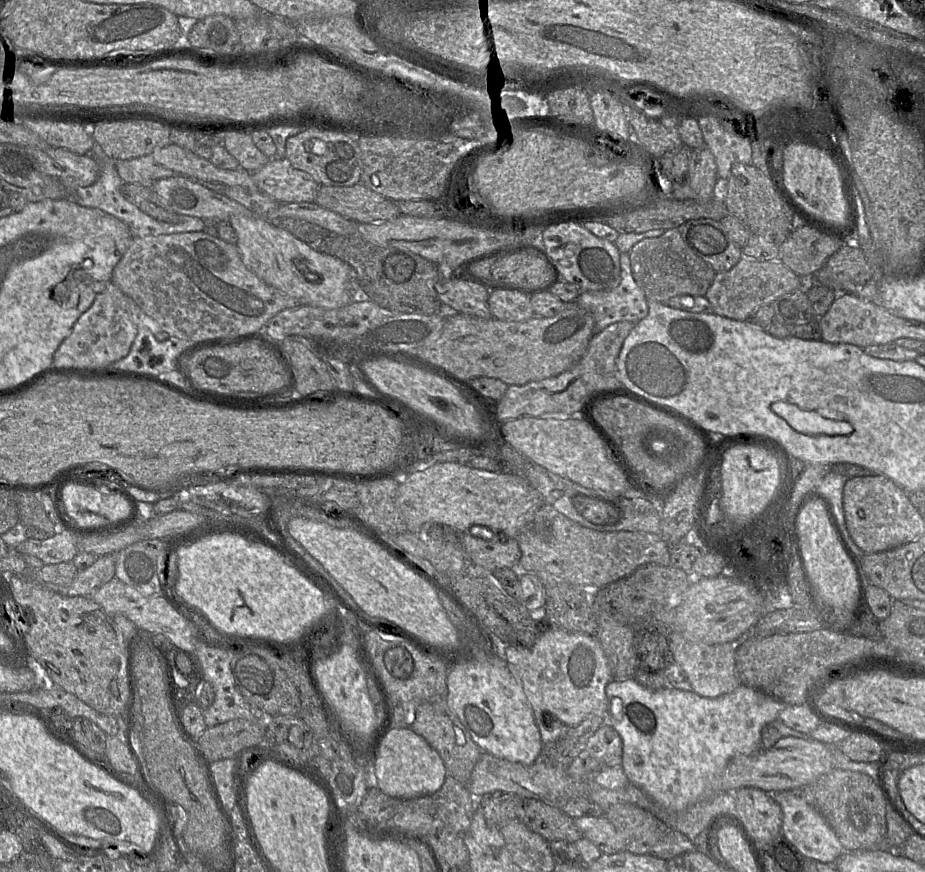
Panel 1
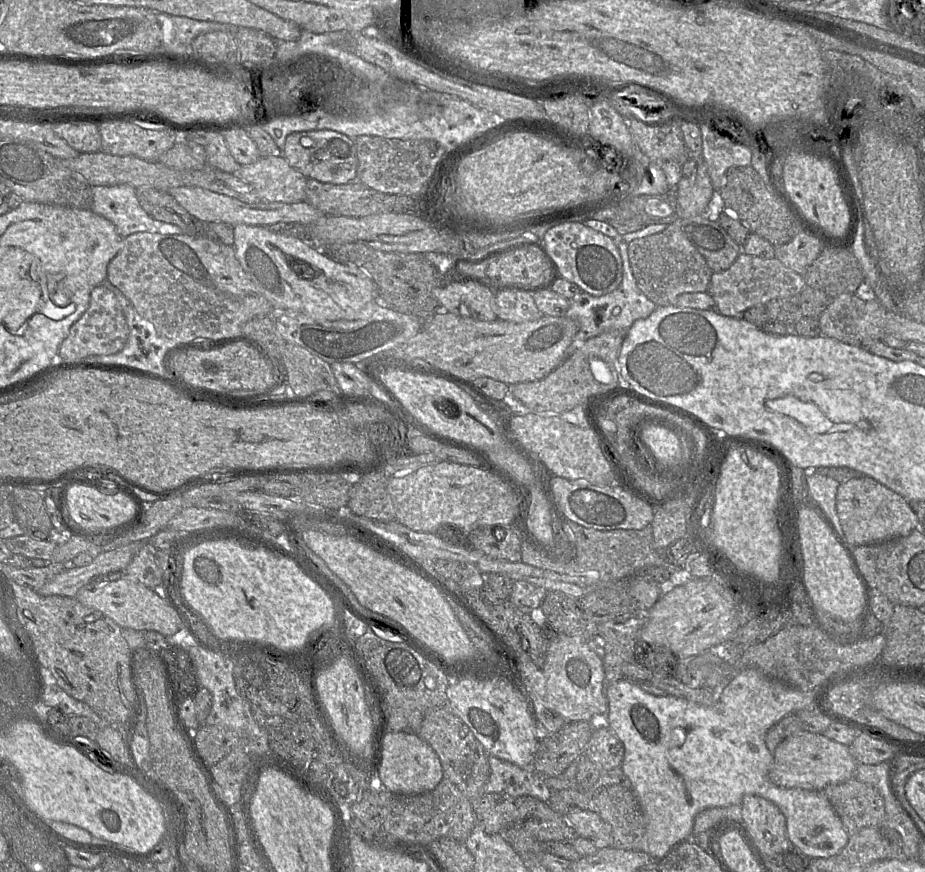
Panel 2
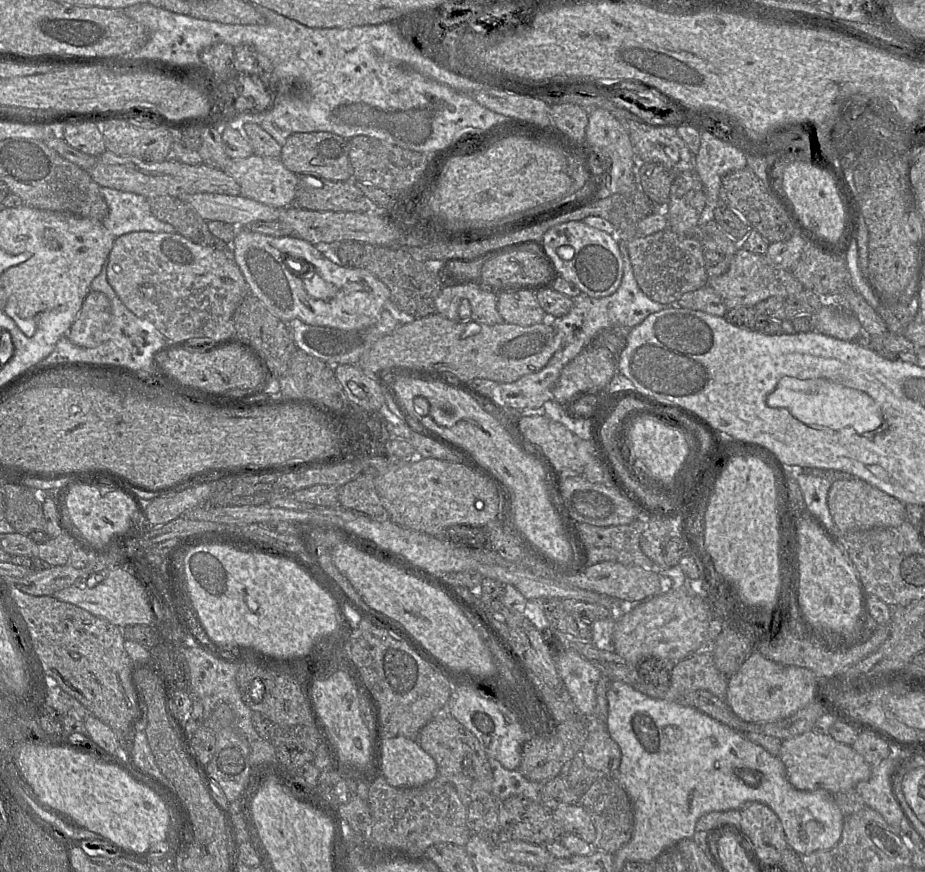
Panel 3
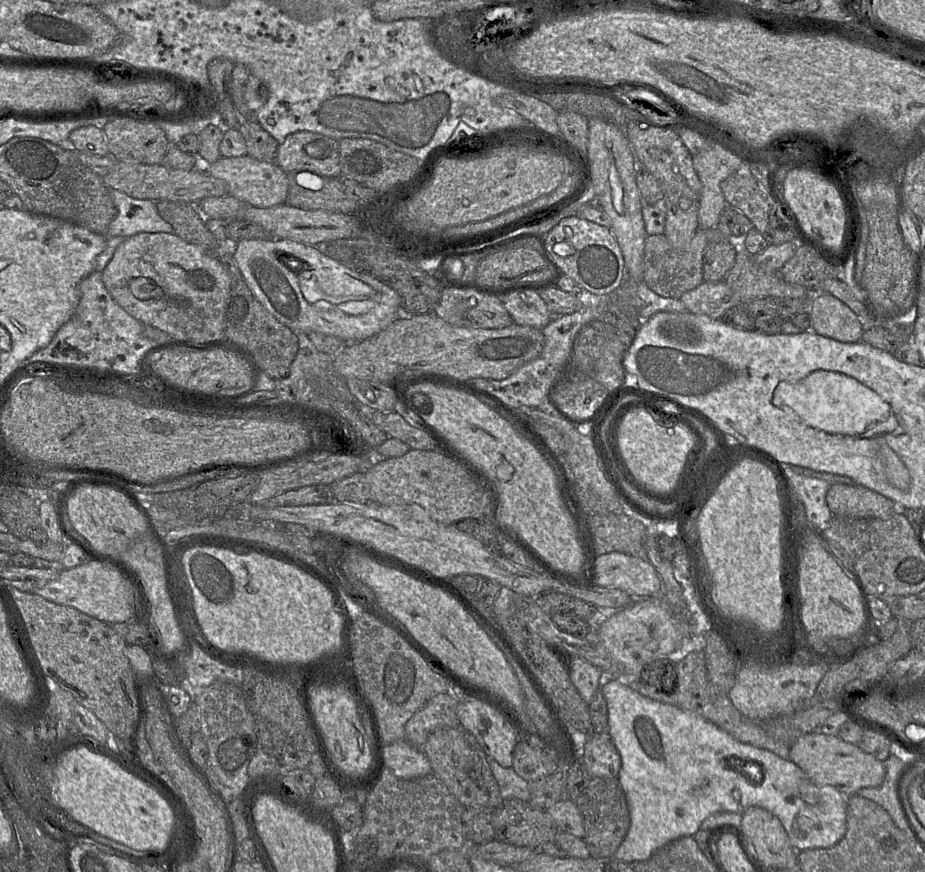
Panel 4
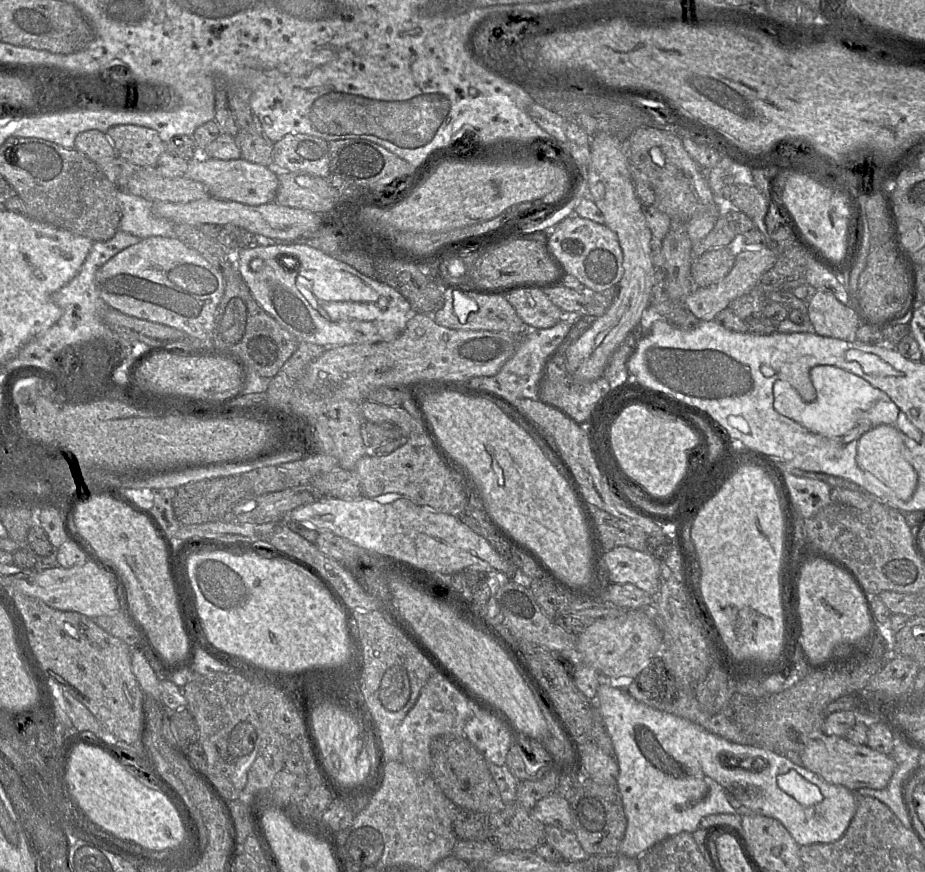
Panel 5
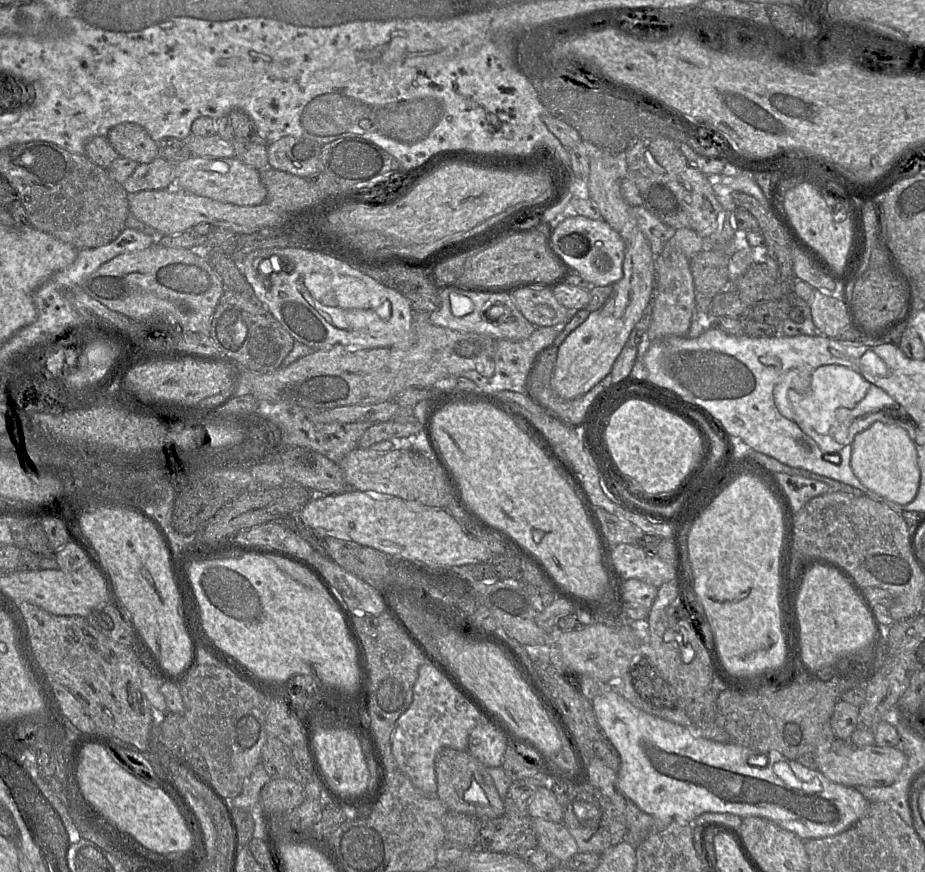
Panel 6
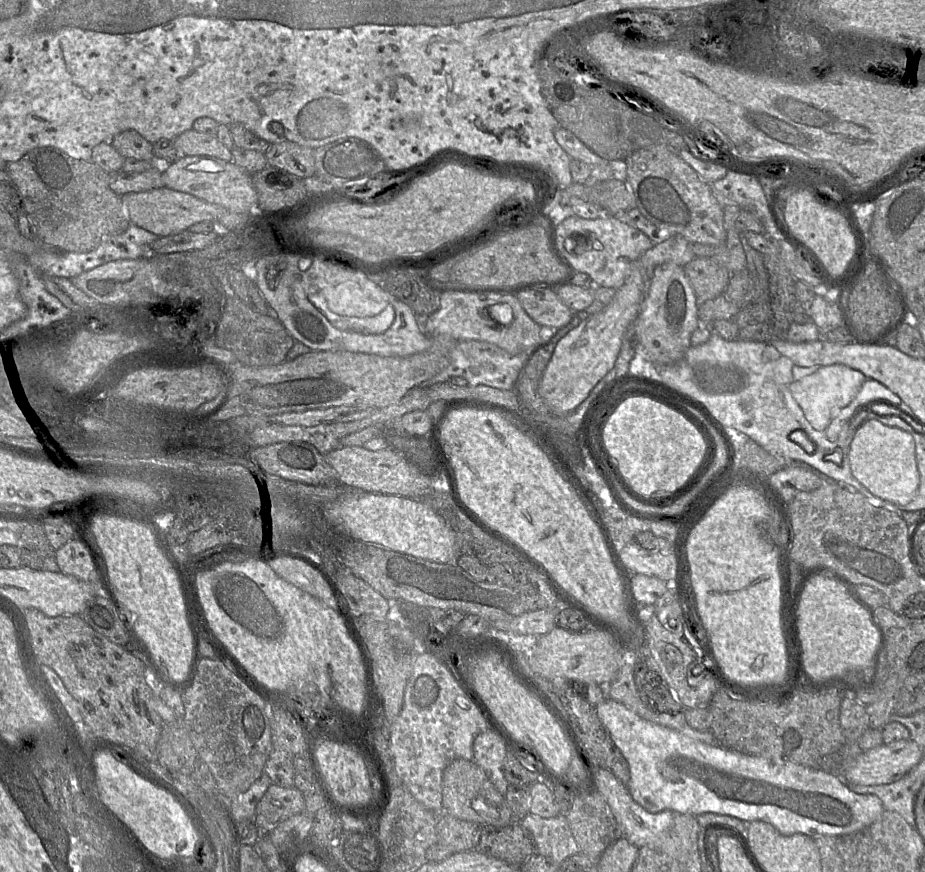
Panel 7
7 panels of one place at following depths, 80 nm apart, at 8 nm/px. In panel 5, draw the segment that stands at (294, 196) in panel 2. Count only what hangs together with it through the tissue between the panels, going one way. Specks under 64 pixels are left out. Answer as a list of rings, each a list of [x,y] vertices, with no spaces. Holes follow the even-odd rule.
[[[197,157],[195,160],[189,161],[185,177],[204,184],[212,197],[250,206],[258,206],[274,201],[279,186],[276,169],[272,166],[252,163],[242,158],[220,160]]]

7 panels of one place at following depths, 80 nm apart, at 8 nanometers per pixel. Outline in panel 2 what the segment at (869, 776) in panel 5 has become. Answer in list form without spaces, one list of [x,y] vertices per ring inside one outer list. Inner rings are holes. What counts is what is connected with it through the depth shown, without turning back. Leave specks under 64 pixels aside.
[[[800,731],[785,738],[773,752],[769,779],[783,788],[822,791],[829,785],[854,778],[857,765],[849,746],[830,740],[823,734]]]

